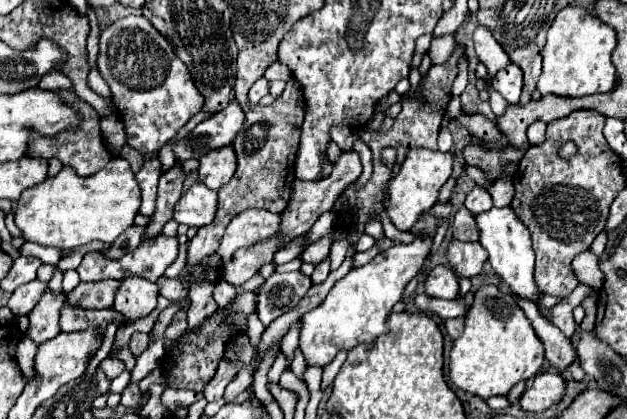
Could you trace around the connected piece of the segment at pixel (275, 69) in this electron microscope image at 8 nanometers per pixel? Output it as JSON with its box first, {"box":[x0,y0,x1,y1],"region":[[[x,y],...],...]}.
{"box":[264,62,292,82],"region":[[[278,62],[270,64],[270,66],[266,68],[266,72],[264,72],[264,78],[266,78],[266,80],[284,80],[284,82],[286,82],[290,76],[292,76],[290,70],[288,70],[284,64],[280,66]]]}

